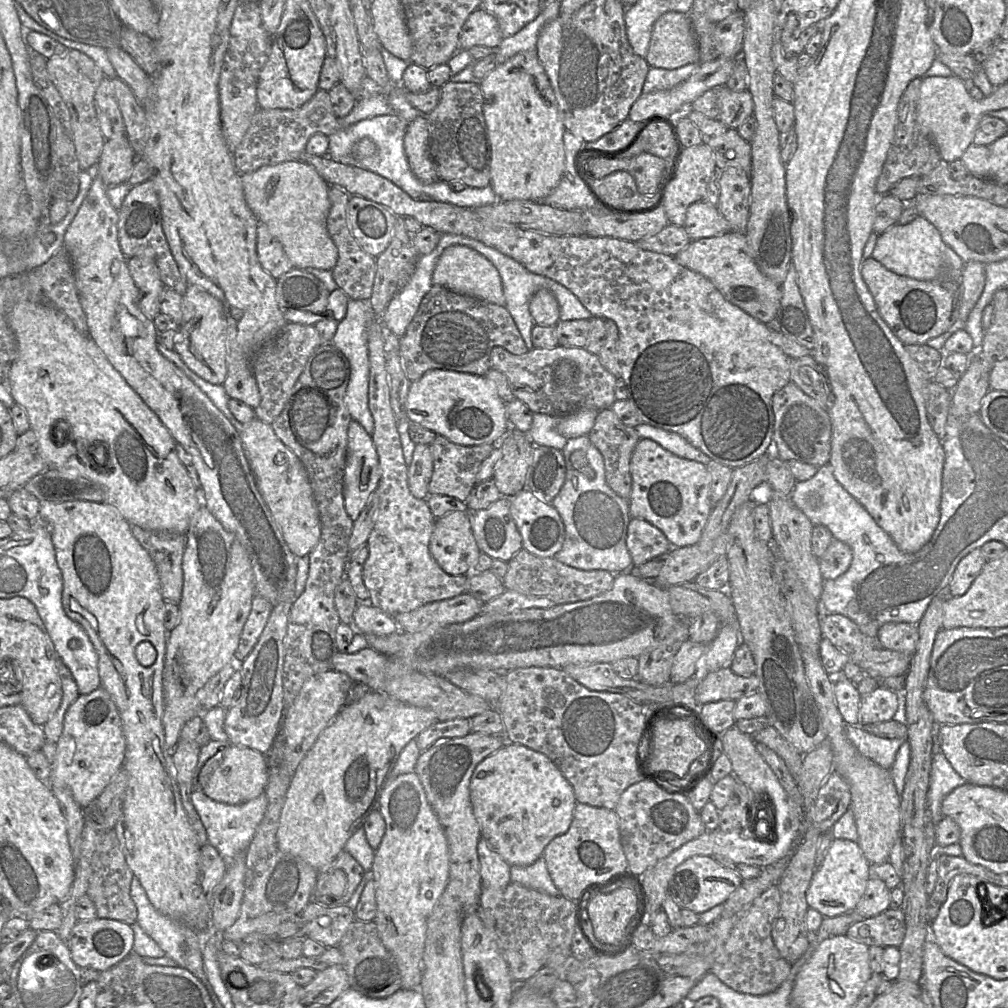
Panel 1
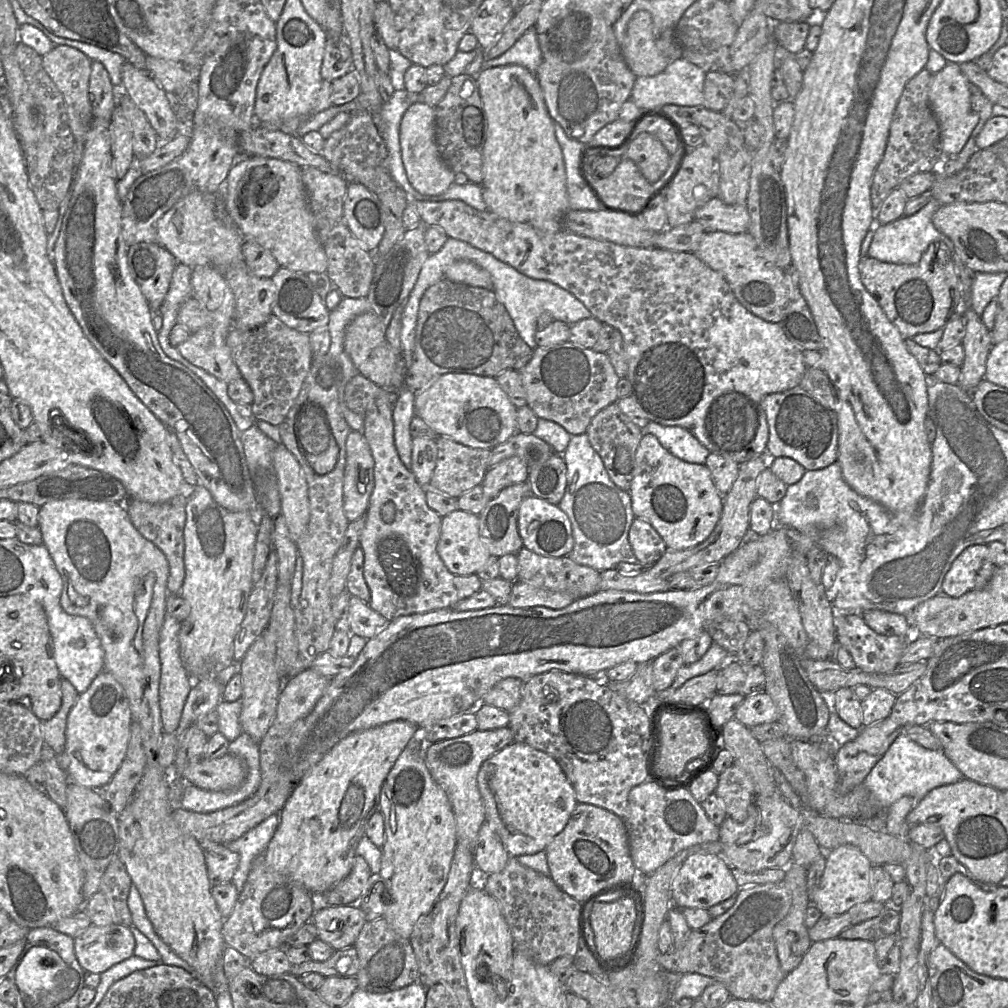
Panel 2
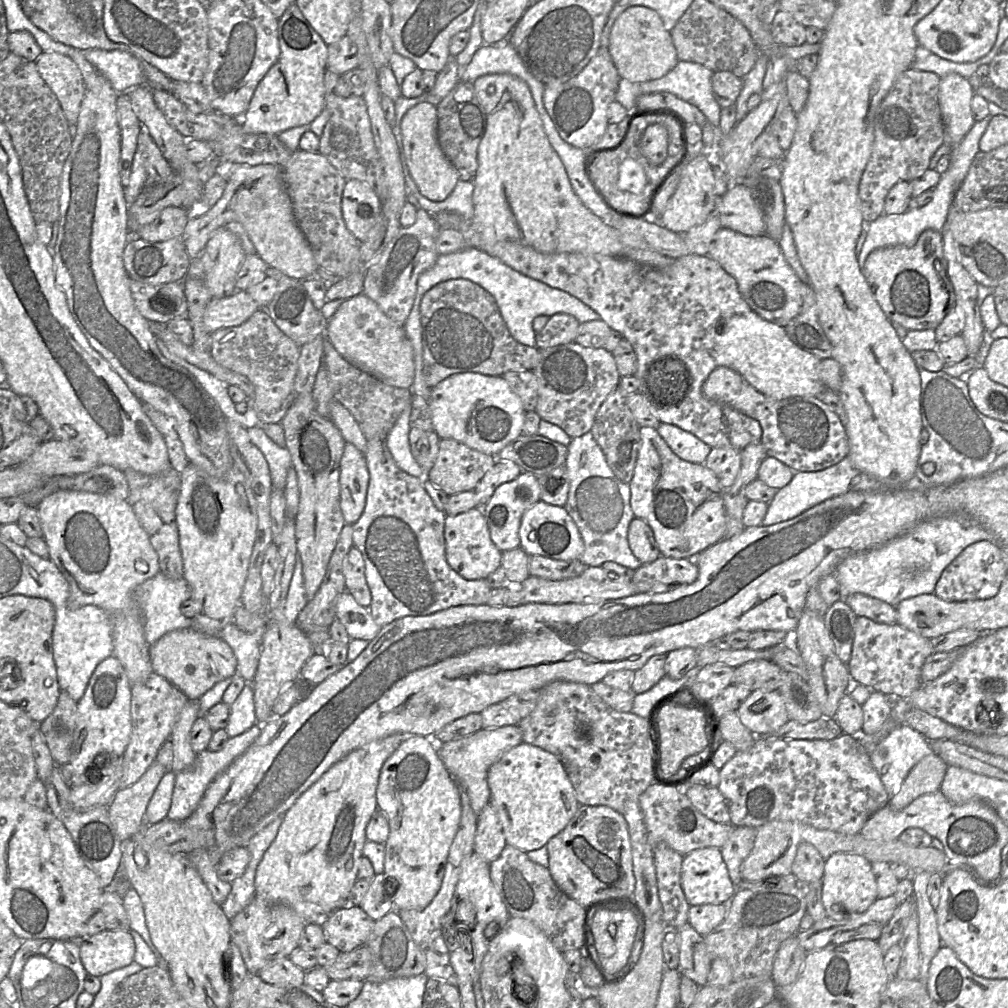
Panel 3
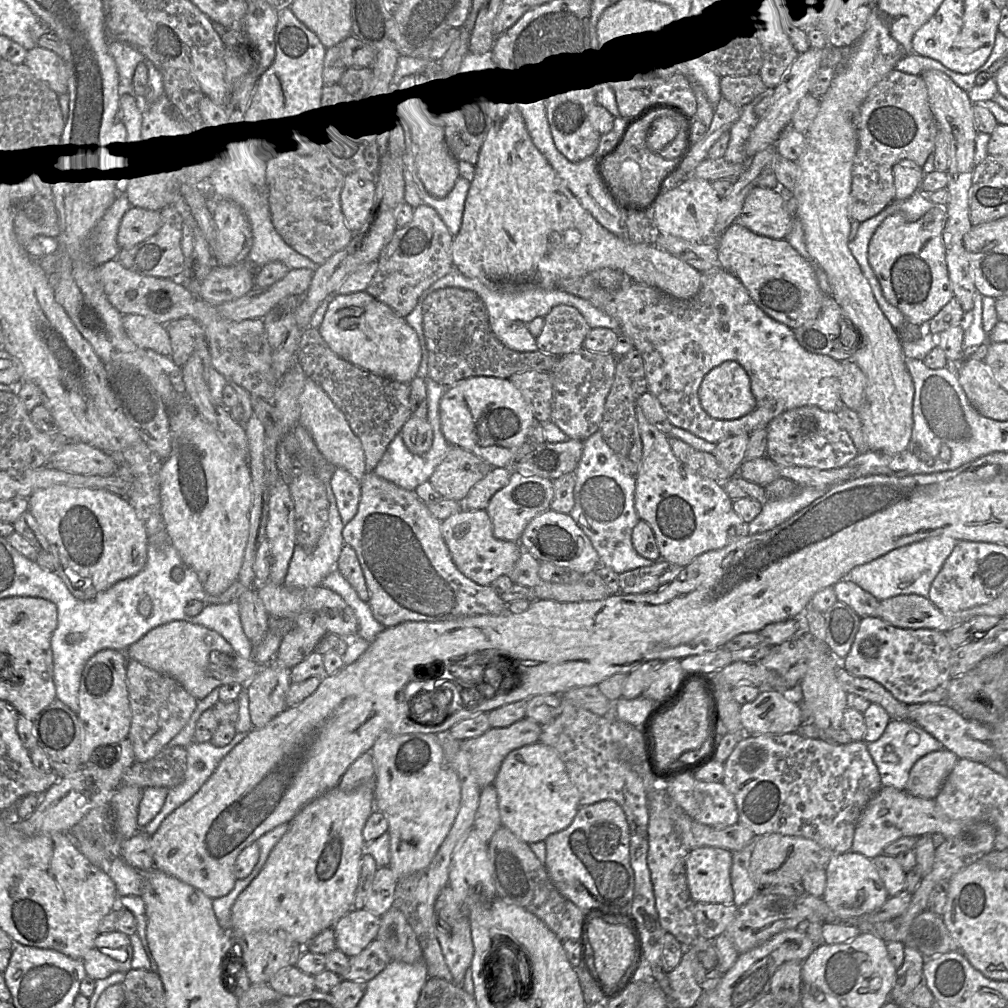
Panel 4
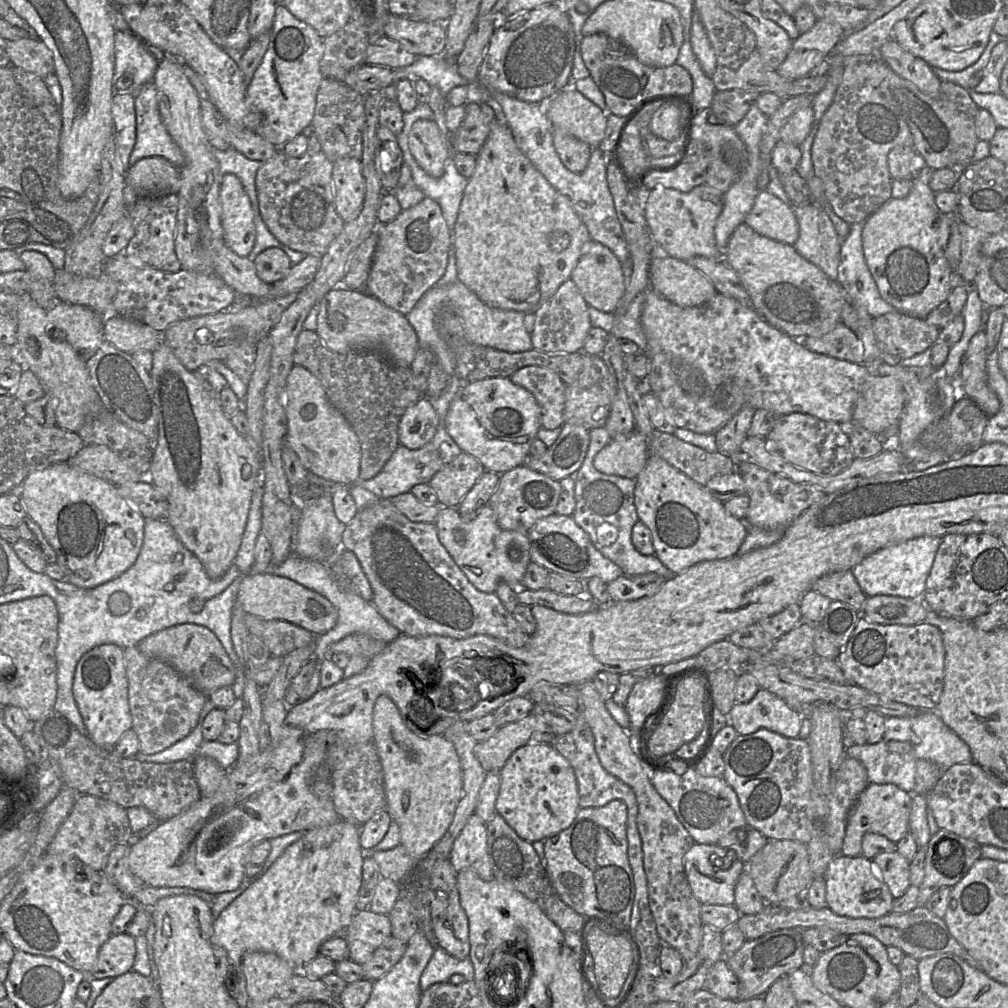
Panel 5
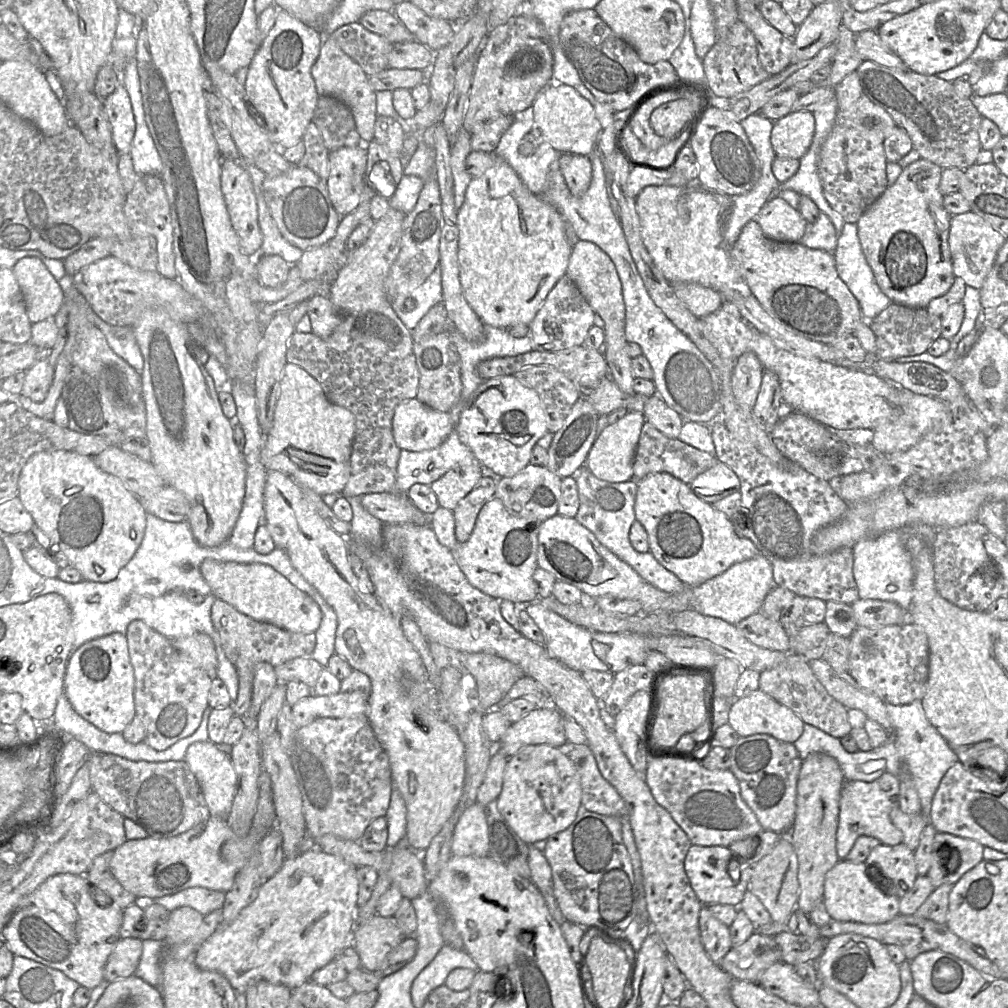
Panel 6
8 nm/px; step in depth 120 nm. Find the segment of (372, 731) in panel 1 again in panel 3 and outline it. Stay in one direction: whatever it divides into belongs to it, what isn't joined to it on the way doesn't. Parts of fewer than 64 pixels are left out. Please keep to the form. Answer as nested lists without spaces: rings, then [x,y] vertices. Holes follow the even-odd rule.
[[[402,733],[390,734],[386,737],[384,737],[384,738],[373,741],[373,742],[371,742],[371,743],[369,743],[369,744],[361,747],[361,748],[358,748],[358,749],[355,749],[355,750],[351,751],[349,754],[347,754],[341,760],[339,760],[338,762],[333,764],[315,783],[313,783],[304,793],[302,793],[298,797],[298,799],[292,804],[292,806],[282,816],[282,823],[281,823],[281,825],[278,829],[278,833],[277,833],[275,839],[272,841],[272,843],[268,847],[268,849],[266,850],[266,852],[264,853],[264,855],[263,855],[257,869],[256,869],[256,874],[255,874],[255,879],[254,879],[254,884],[255,884],[255,896],[254,897],[264,898],[265,900],[270,900],[270,901],[273,901],[273,902],[281,902],[281,903],[287,904],[299,916],[304,918],[307,923],[315,922],[317,919],[322,919],[322,921],[324,922],[329,914],[331,914],[333,911],[343,907],[344,905],[346,905],[348,903],[349,893],[350,893],[350,890],[351,890],[351,888],[352,888],[352,886],[355,882],[356,876],[357,876],[357,872],[358,872],[358,868],[359,868],[359,860],[363,856],[362,855],[362,848],[363,848],[363,845],[366,841],[365,828],[366,828],[366,825],[367,825],[369,819],[371,818],[372,814],[377,810],[376,787],[377,787],[378,777],[379,777],[381,767],[382,767],[383,763],[385,762],[385,760],[396,750],[396,748],[404,740],[405,735],[415,735],[415,734],[402,734]]]

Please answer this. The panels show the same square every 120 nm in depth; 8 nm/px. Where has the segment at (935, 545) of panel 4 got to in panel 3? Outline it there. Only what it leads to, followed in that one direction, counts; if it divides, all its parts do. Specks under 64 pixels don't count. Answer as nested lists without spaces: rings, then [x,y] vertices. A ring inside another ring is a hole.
[[[949,515],[923,521],[911,531],[879,547],[852,554],[843,560],[836,569],[843,600],[851,594],[861,593],[884,601],[896,608],[905,599],[922,594],[934,594],[935,586],[946,567],[966,547],[982,540],[994,541],[993,536],[985,528],[966,516]]]

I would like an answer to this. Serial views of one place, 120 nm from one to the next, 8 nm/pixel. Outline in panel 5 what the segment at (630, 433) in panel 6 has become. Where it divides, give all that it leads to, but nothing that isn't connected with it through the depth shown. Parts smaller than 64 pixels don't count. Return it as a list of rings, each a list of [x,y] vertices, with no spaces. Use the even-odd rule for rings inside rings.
[[[637,430],[613,437],[595,455],[595,469],[607,475],[636,479],[648,458],[647,440]]]

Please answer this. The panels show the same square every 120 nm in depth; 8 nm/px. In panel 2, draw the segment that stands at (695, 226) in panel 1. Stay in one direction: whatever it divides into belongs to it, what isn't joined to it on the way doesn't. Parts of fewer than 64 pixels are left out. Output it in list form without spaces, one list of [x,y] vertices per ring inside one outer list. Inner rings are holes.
[[[716,196],[696,210],[694,220],[699,222],[706,232],[738,234],[748,232],[750,215],[746,204],[728,205]]]

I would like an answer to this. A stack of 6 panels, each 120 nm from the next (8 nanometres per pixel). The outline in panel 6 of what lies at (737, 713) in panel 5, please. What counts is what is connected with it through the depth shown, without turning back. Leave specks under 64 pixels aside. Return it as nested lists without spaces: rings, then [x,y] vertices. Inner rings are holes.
[[[760,689],[732,701],[728,714],[728,724],[739,737],[768,734],[779,741],[787,743],[794,743],[801,736],[804,727],[804,722],[796,713]]]

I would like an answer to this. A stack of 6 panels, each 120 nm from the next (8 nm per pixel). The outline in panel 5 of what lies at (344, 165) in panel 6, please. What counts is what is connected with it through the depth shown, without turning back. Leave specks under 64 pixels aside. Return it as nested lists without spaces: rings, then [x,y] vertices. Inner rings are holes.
[[[345,157],[333,163],[335,208],[345,223],[360,214],[366,193],[361,159]]]

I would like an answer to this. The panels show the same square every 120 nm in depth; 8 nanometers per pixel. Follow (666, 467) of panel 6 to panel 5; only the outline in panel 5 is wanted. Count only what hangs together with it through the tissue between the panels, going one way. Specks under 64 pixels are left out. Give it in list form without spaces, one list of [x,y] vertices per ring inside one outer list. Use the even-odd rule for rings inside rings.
[[[654,429],[647,444],[648,456],[659,456],[703,486],[715,476],[736,471],[735,463],[729,456],[720,452],[709,453],[678,439],[674,434]]]

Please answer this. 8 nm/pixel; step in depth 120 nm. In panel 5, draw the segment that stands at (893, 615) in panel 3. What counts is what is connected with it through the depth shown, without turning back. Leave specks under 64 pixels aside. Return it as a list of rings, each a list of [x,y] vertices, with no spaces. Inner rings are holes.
[[[851,570],[826,574],[812,584],[811,590],[819,592],[831,601],[847,603],[860,613],[868,597]]]

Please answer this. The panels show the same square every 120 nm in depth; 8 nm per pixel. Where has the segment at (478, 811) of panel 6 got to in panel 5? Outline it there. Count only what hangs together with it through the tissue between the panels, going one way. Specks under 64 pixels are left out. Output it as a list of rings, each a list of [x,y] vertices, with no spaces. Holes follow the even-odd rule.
[[[476,813],[469,817],[454,841],[449,860],[457,873],[472,870],[484,881],[494,879],[488,854],[486,823]]]

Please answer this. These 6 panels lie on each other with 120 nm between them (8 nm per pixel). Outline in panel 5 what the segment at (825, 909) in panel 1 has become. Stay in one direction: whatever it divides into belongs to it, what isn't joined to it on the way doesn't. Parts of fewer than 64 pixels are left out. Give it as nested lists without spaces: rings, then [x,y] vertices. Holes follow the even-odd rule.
[[[836,855],[829,863],[824,878],[827,907],[837,915],[876,919],[892,912],[895,899],[887,884],[878,875],[872,860],[863,856]]]

